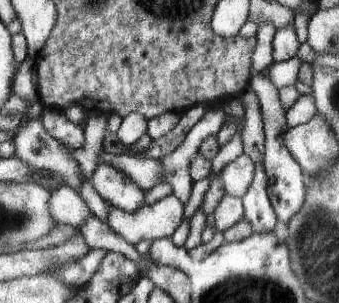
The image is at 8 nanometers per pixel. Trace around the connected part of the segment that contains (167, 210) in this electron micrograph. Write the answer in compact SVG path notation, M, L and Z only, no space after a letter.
M172 194L152 204L144 206L135 214L127 214L120 207L108 203L108 227L130 245L140 240L171 238L184 218L182 202Z

